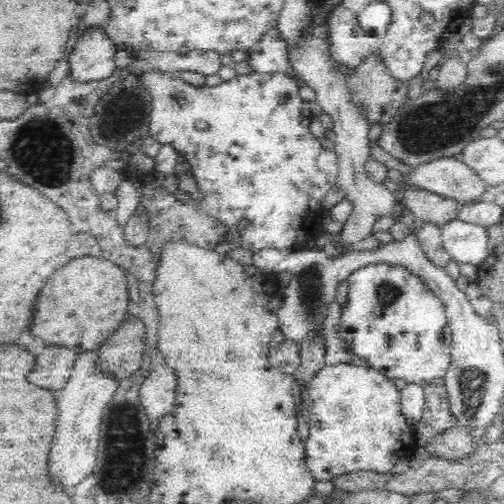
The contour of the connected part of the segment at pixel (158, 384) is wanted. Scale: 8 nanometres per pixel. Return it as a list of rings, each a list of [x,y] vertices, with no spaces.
[[[164,366],[152,371],[140,385],[139,404],[148,420],[160,420],[175,407],[176,377],[172,369]]]

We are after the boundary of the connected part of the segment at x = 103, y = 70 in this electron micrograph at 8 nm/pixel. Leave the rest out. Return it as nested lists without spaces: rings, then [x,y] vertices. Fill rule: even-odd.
[[[102,27],[86,31],[76,42],[72,53],[69,53],[69,76],[76,83],[91,83],[110,78],[117,66],[114,62],[114,53],[117,47],[114,42],[107,38]]]

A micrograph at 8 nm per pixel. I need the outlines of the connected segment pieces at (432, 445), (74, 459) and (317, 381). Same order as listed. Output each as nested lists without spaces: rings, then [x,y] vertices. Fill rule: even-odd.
[[[456,424],[442,432],[432,434],[423,448],[431,455],[446,460],[468,457],[473,451],[470,435],[466,433],[466,429]]]
[[[86,351],[77,354],[71,377],[63,388],[63,395],[58,401],[58,426],[54,434],[54,442],[48,454],[48,476],[54,486],[68,492],[94,474],[98,464],[98,442],[101,440],[100,428],[102,413],[113,396],[117,394],[118,382],[104,373],[92,373],[96,362],[96,351]]]
[[[342,363],[337,364],[336,366],[324,366],[319,372],[316,372],[314,377],[307,385],[307,390],[309,392],[307,417],[309,420],[309,437],[306,440],[305,451],[307,454],[310,470],[314,473],[315,478],[322,481],[330,481],[336,477],[356,471],[376,471],[383,473],[390,472],[391,468],[398,460],[398,456],[396,456],[396,454],[398,454],[398,452],[400,452],[400,450],[402,450],[402,448],[405,446],[404,442],[402,441],[404,432],[409,432],[410,429],[412,429],[409,422],[407,421],[407,418],[401,411],[400,391],[396,389],[394,382],[390,381],[390,379],[386,378],[386,375],[382,375],[382,373],[378,372],[376,369]]]

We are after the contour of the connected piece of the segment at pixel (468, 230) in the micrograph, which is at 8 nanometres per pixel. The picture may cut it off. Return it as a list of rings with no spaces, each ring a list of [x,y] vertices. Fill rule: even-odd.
[[[454,219],[447,222],[441,227],[441,239],[444,248],[448,251],[450,258],[457,263],[474,264],[479,266],[481,262],[484,262],[491,253],[488,250],[489,245],[489,230],[488,226],[483,224],[476,224],[472,222],[466,222],[460,219]]]

